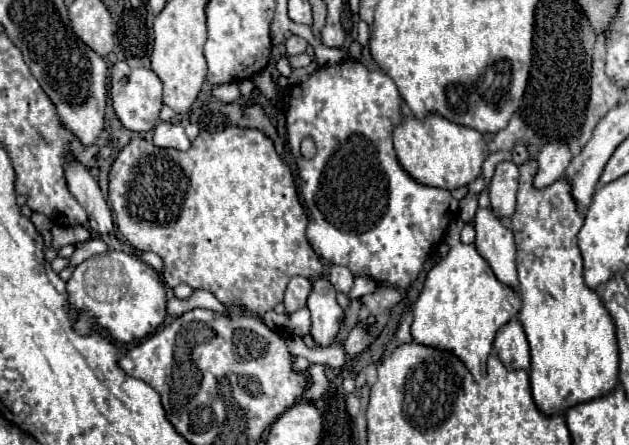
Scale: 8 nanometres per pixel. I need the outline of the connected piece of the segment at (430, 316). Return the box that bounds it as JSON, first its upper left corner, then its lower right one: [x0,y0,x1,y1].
[411,218,521,384]

